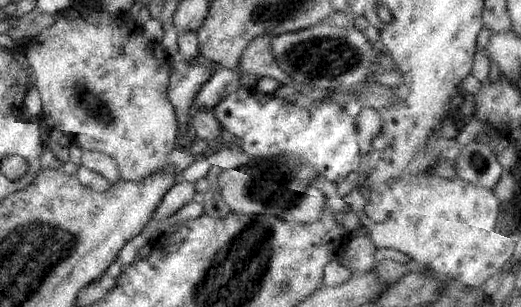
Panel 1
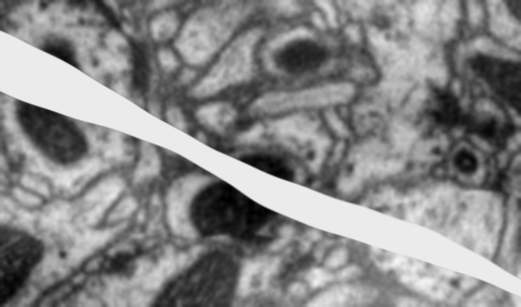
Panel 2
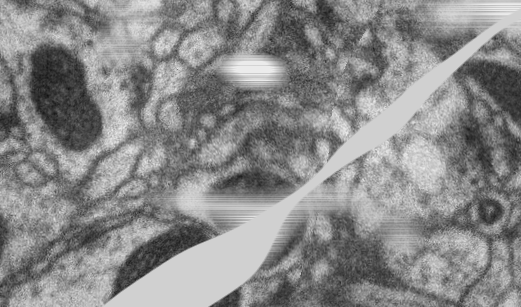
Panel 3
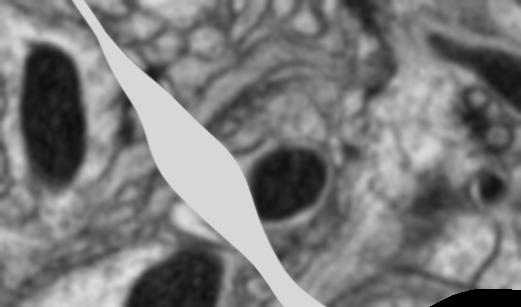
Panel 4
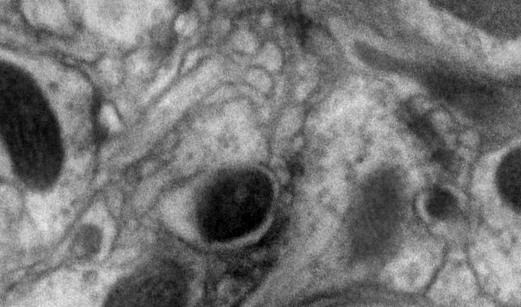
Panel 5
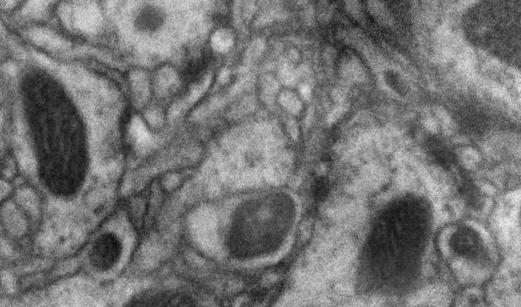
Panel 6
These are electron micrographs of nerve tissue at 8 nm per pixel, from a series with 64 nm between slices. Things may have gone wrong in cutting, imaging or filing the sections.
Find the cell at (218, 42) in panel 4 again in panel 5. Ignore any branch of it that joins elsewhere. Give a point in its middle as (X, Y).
(139, 66)

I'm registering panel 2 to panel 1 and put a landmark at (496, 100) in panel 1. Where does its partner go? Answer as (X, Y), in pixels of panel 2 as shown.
(477, 102)

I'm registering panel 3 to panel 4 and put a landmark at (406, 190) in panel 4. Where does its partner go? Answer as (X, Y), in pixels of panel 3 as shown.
(406, 206)

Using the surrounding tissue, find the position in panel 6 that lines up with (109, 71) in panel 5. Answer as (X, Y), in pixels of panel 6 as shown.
(142, 82)

